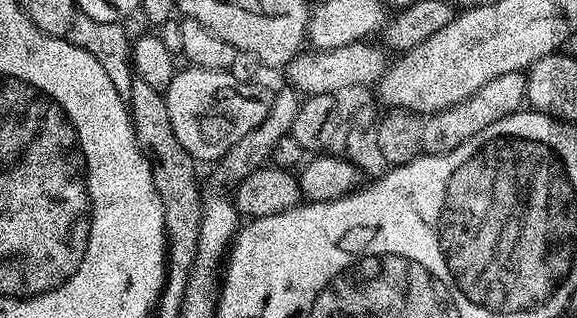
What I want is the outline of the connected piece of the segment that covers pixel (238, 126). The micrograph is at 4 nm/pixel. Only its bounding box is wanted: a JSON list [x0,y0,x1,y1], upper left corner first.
[164,66,273,162]

